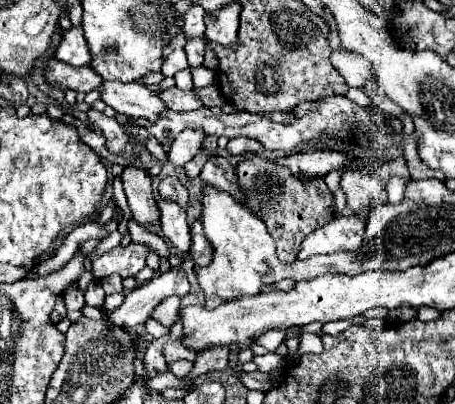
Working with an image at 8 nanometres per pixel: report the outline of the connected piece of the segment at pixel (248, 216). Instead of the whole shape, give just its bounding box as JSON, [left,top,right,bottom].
[196,186,366,310]

